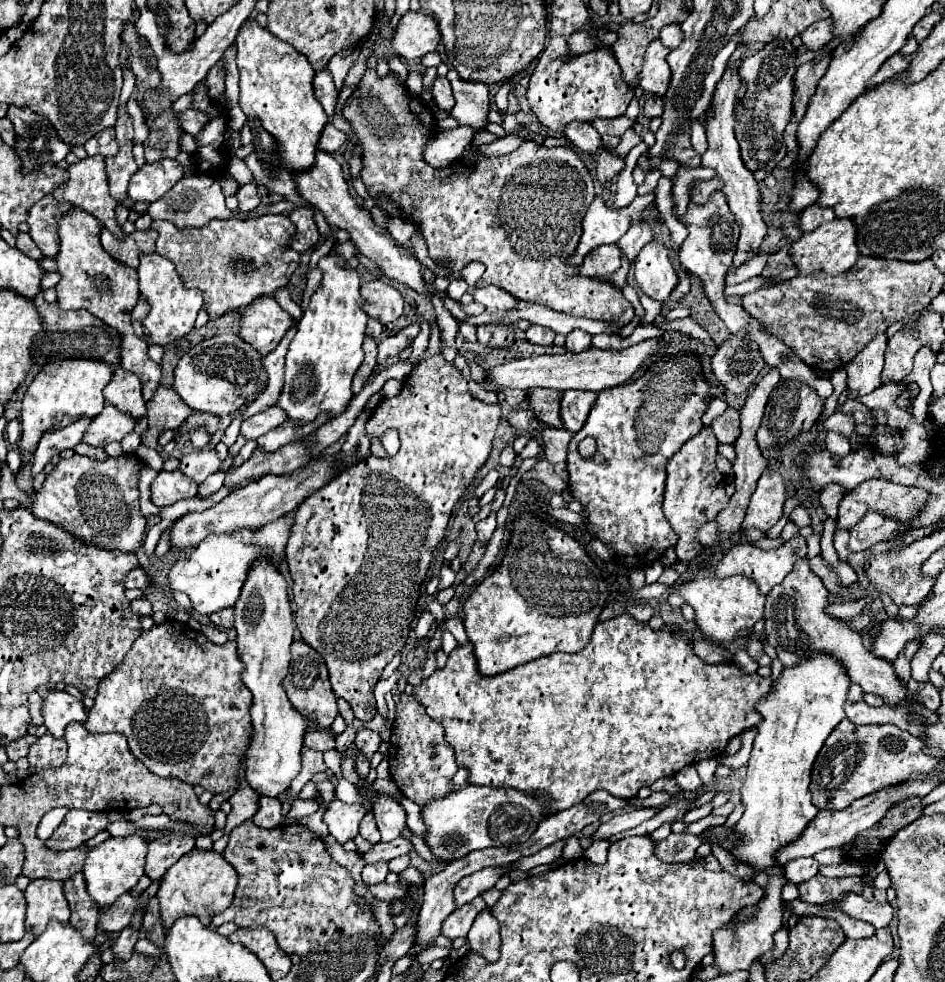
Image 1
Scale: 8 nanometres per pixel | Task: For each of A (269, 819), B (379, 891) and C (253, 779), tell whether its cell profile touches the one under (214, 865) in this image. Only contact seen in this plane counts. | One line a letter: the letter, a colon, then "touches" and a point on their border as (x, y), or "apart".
A: apart
B: apart
C: apart

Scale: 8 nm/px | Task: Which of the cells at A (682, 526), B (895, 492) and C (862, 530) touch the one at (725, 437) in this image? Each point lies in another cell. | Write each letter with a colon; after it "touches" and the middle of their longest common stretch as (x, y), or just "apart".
A: touches (714, 434)
B: apart
C: apart

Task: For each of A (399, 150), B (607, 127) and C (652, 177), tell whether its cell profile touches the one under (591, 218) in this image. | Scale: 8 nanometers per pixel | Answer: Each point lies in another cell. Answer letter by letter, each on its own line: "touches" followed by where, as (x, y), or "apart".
A: touches (578, 239)
B: apart
C: touches (646, 193)

